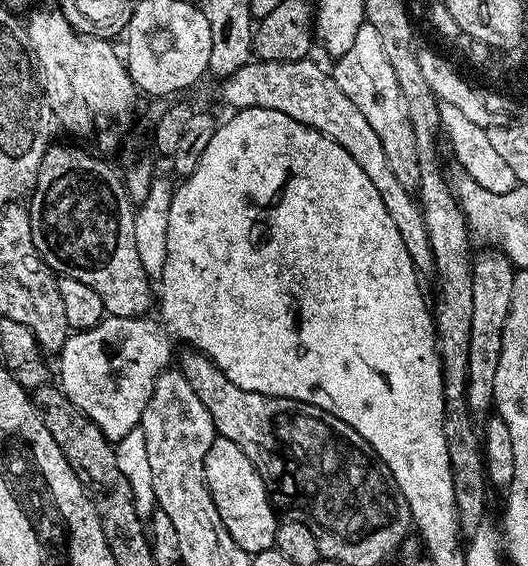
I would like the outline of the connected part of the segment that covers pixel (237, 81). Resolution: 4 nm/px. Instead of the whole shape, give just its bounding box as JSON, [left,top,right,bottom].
[221,57,432,275]

